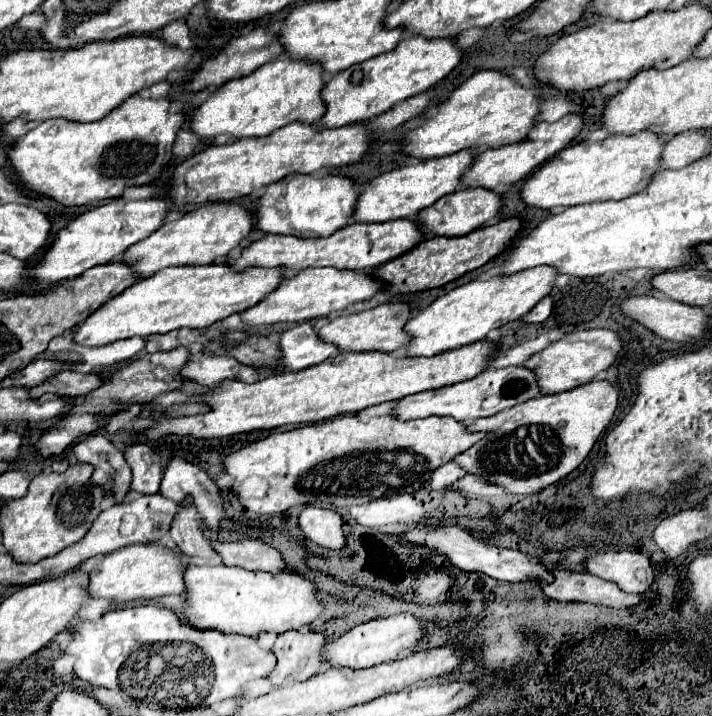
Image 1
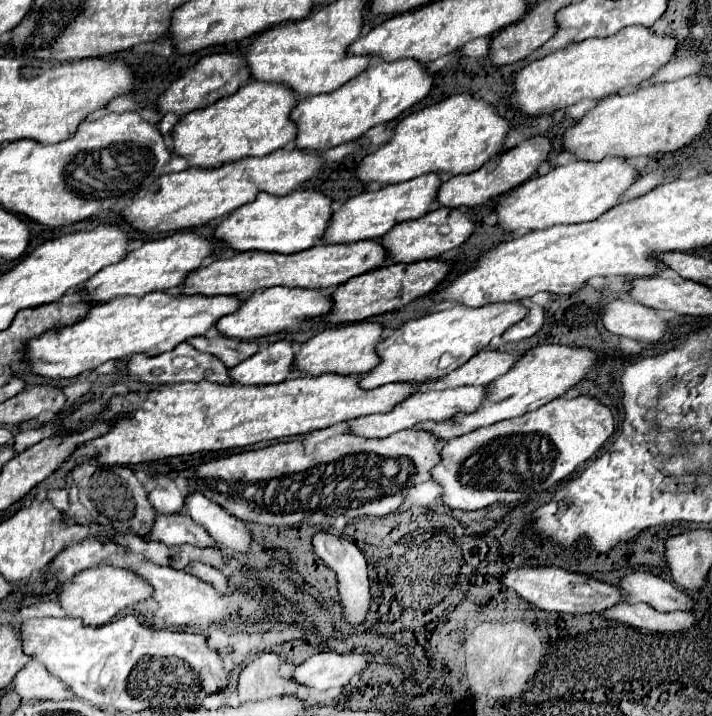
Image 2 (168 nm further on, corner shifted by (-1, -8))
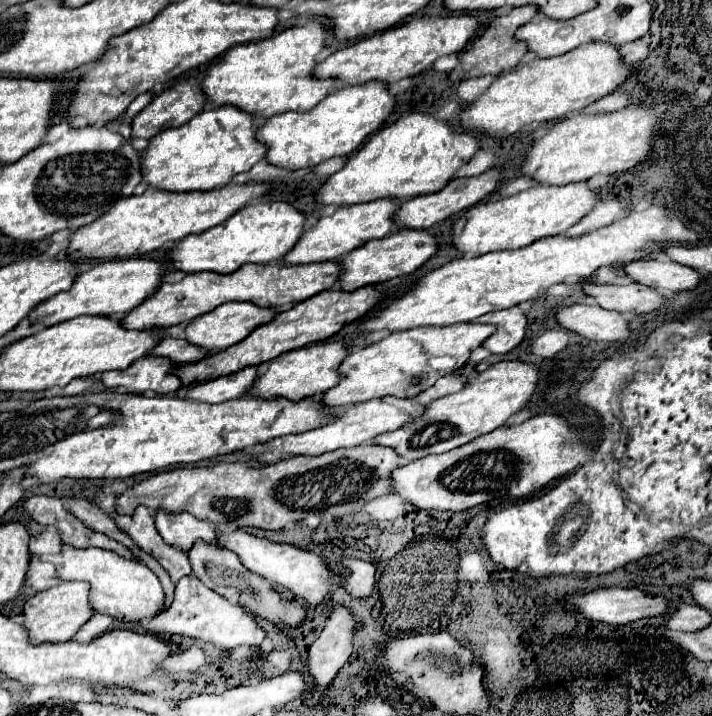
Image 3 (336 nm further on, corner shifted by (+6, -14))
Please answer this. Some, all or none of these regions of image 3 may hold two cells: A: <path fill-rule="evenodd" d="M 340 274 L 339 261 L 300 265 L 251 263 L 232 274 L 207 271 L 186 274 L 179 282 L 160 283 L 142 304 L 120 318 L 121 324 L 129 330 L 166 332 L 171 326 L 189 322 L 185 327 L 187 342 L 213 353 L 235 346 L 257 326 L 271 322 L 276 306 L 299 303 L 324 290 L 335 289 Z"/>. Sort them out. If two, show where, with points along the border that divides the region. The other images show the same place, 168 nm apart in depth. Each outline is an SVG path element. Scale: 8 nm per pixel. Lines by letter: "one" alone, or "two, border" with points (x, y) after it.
A: two, border (272, 309), (261, 307), (251, 301), (228, 301), (189, 322)

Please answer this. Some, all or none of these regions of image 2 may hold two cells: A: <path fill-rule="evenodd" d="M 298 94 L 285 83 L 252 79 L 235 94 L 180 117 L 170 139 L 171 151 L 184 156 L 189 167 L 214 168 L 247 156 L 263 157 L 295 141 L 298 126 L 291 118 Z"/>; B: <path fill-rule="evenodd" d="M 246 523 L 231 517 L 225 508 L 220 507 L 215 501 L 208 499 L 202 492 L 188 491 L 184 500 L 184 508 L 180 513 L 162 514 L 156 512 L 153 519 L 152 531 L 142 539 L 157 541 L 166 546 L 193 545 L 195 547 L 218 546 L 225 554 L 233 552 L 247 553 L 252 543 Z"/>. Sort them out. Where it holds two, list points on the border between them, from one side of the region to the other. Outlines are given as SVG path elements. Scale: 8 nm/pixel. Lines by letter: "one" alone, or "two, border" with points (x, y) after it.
A: one
B: two, border (183, 510), (211, 536), (216, 545)

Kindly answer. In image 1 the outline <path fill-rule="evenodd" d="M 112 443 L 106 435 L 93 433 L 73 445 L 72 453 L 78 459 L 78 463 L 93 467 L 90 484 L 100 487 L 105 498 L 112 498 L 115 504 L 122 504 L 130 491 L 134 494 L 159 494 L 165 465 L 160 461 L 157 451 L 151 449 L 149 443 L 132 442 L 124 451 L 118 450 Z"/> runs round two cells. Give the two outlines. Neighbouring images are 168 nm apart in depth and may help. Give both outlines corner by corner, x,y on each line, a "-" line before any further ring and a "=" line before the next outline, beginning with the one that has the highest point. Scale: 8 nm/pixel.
93,433
73,445
72,453
78,463
93,467
90,484
100,487
105,498
122,504
131,491
132,469
123,451
112,443
106,435
=
132,442
123,451
132,469
131,491
134,494
159,494
165,465
149,443

